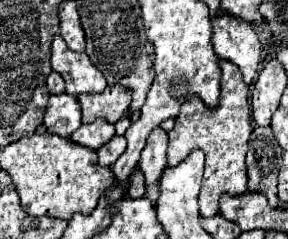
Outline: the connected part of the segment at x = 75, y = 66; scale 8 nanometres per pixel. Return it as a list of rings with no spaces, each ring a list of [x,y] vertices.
[[[62,37],[52,41],[52,69],[66,81],[66,93],[100,93],[106,89],[104,75],[90,63],[86,53],[74,53],[68,49]]]

